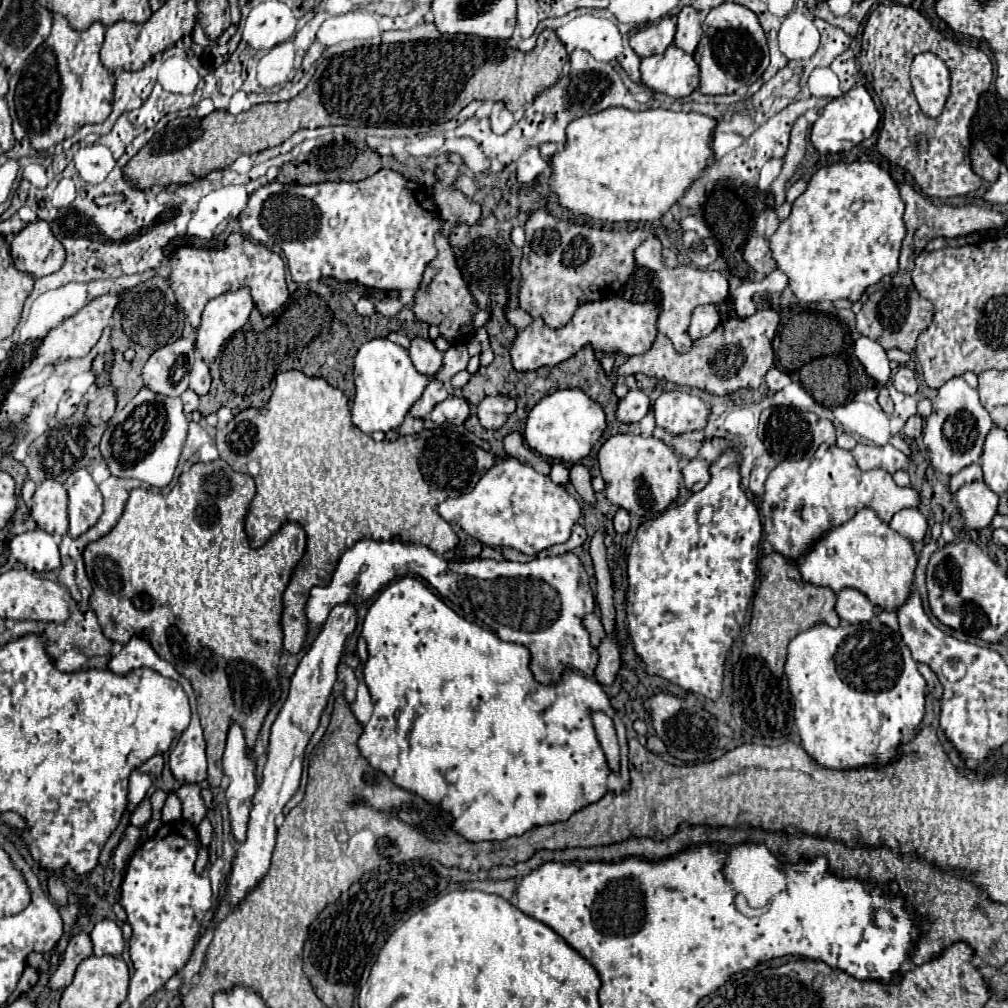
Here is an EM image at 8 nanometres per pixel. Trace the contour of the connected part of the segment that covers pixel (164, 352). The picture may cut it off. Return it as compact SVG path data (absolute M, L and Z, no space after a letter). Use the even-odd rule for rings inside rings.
M180 338L170 346L158 348L146 362L142 376L144 376L144 384L148 388L152 388L154 392L160 392L164 396L180 396L186 388L188 388L188 376L192 372L192 364L196 358L196 340L192 338Z

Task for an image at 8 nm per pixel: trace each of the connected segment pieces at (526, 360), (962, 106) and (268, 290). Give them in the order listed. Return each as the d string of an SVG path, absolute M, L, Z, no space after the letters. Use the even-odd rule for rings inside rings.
M616 296L578 306L572 320L562 328L550 328L542 318L534 318L530 326L518 330L512 342L512 366L518 372L530 372L542 366L556 366L572 358L584 344L592 344L596 352L620 352L626 356L642 354L652 346L652 340L656 338L656 318L658 306L654 302L634 304Z
M880 4L870 14L862 34L862 48L876 50L874 56L878 56L874 60L872 86L884 106L884 126L876 142L880 154L908 170L922 192L932 198L946 200L978 190L982 178L970 166L970 120L978 108L978 96L988 90L992 82L990 58L978 48L958 46L946 40L940 32L932 30L930 22L918 10L902 4ZM922 52L932 52L942 58L952 78L948 102L938 118L930 118L920 110L908 78L914 56Z
M230 234L230 238L226 240L226 246L222 250L182 246L170 256L170 264L172 264L170 286L176 294L178 304L184 308L184 314L194 328L200 326L202 310L208 300L224 294L224 292L236 290L240 286L250 288L252 296L256 298L254 304L260 312L264 312L264 316L268 316L268 312L274 312L276 308L280 308L288 298L282 258L276 252L272 252L270 248L266 248L264 244L256 244L242 234Z

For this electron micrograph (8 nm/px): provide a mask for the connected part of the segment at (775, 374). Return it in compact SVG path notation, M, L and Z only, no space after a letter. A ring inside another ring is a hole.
M772 368L772 370L766 374L766 384L768 384L768 388L770 388L772 392L782 390L784 386L790 385L792 381L786 372L782 372L782 370L778 370L778 368Z

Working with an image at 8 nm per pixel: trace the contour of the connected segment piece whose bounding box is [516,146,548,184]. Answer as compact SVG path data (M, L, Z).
M536 146L530 148L530 150L526 150L526 152L518 158L516 164L518 164L518 180L524 182L524 184L532 182L532 180L548 166L548 162L542 160L542 156L540 156L540 152L538 152Z

